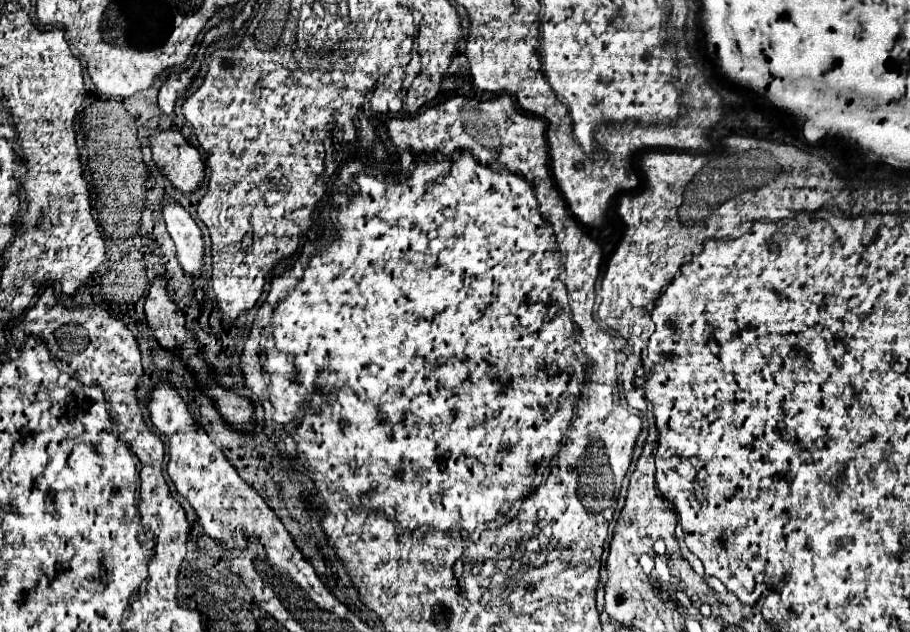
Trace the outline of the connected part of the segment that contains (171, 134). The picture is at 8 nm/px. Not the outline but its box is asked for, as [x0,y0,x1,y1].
[149,131,205,195]

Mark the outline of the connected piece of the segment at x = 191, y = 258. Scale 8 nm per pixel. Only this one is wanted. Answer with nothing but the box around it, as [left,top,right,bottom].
[163,199,203,273]

